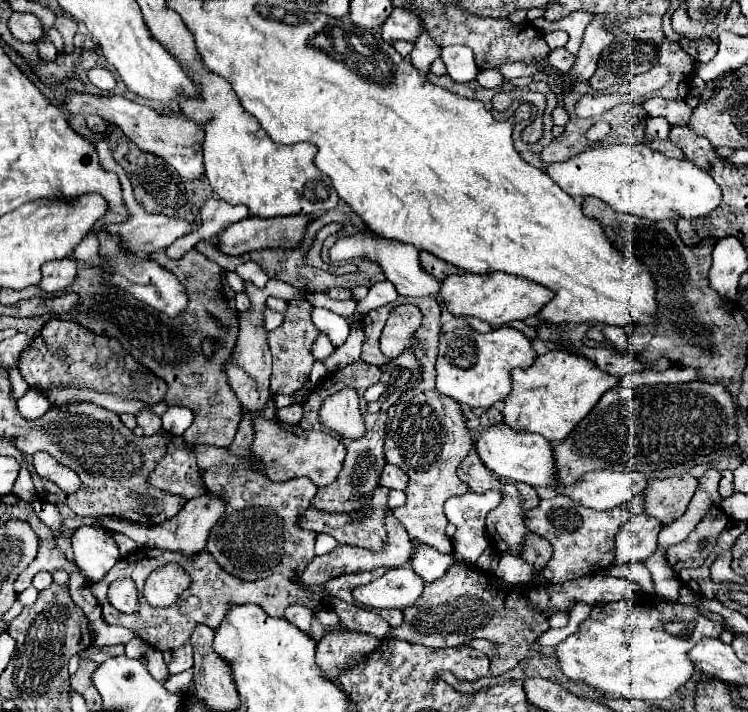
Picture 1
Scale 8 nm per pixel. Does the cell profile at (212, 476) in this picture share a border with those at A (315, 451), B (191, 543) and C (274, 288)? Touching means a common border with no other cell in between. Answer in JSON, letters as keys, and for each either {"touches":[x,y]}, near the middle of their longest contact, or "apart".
{"A":{"touches":[262,463]},"B":{"touches":[218,518]},"C":{"touches":[259,409]}}

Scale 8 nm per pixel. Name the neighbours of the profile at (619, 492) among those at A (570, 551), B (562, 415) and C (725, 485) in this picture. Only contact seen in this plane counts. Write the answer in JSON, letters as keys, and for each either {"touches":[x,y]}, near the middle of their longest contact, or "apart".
{"A":{"touches":[583,505]},"B":"apart","C":"apart"}

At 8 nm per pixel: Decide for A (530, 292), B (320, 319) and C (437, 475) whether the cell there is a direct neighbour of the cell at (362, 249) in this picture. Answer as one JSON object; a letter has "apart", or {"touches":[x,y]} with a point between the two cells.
{"A":{"touches":[438,292]},"B":"apart","C":{"touches":[421,297]}}

